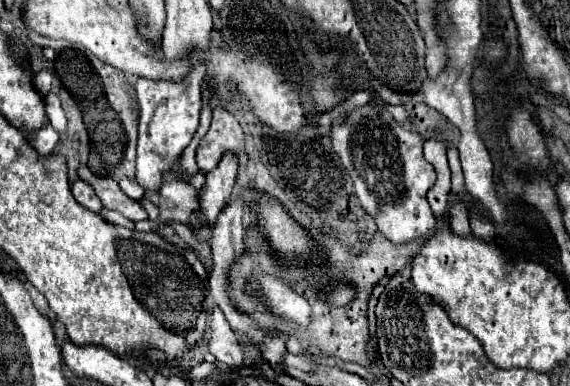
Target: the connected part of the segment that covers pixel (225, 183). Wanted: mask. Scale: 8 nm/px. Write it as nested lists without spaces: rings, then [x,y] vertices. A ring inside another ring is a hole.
[[[224,154],[218,168],[206,174],[206,184],[200,190],[200,206],[202,216],[206,218],[208,226],[212,226],[218,220],[218,214],[222,212],[224,204],[230,200],[234,190],[234,180],[238,172],[238,158],[234,154]]]

